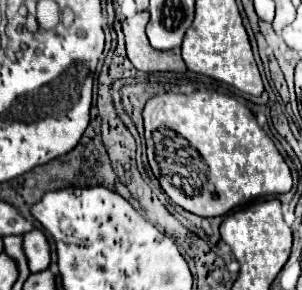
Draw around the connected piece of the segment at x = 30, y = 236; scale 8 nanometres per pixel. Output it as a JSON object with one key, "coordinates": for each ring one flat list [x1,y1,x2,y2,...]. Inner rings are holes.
{"coordinates":[[32,229,22,235,24,237,24,255,28,257,28,269,32,273,44,271,50,265,50,247,42,231]]}

